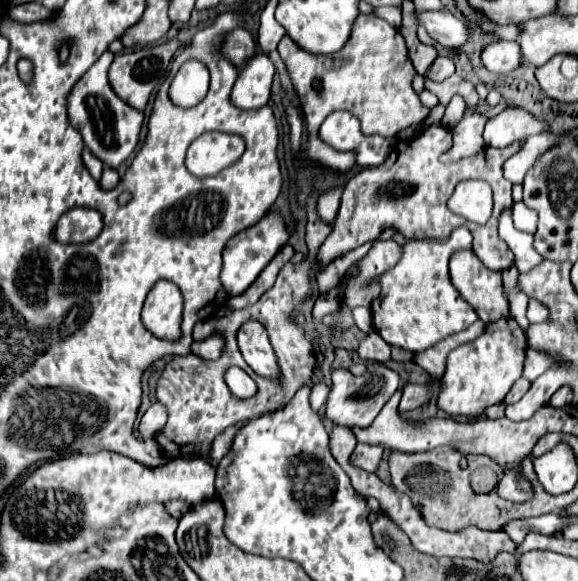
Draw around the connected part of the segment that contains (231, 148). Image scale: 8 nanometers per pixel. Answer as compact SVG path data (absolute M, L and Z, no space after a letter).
M222 132L204 133L194 140L186 153L185 165L193 176L215 176L239 160L245 142L237 135Z

